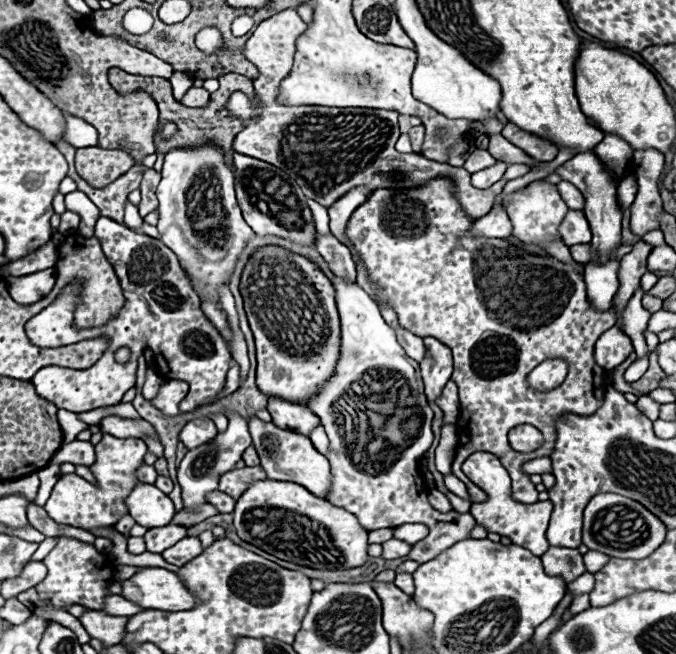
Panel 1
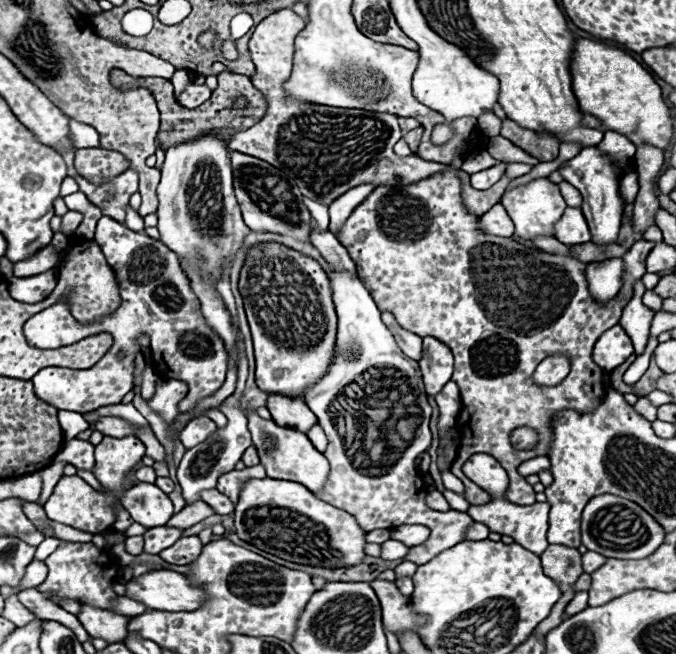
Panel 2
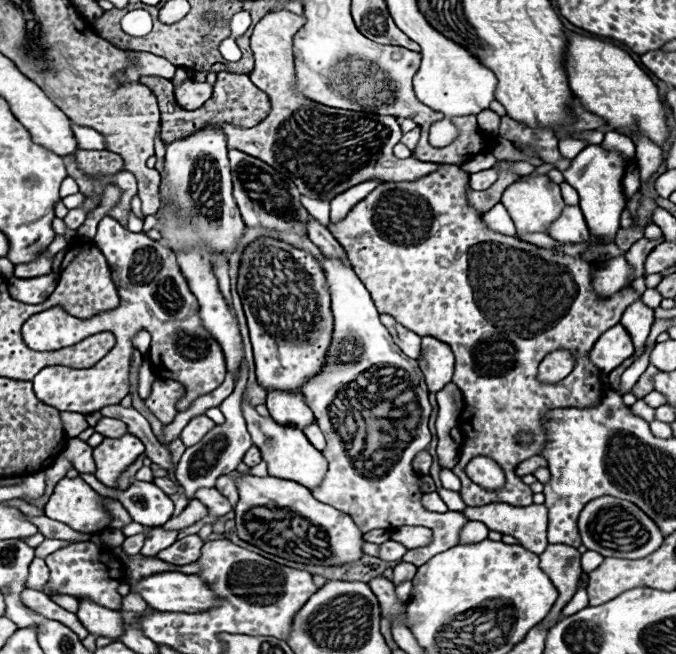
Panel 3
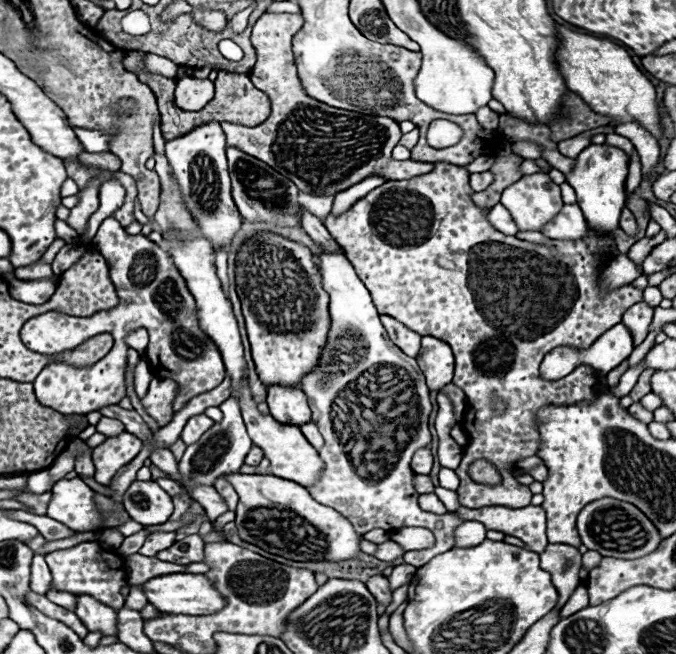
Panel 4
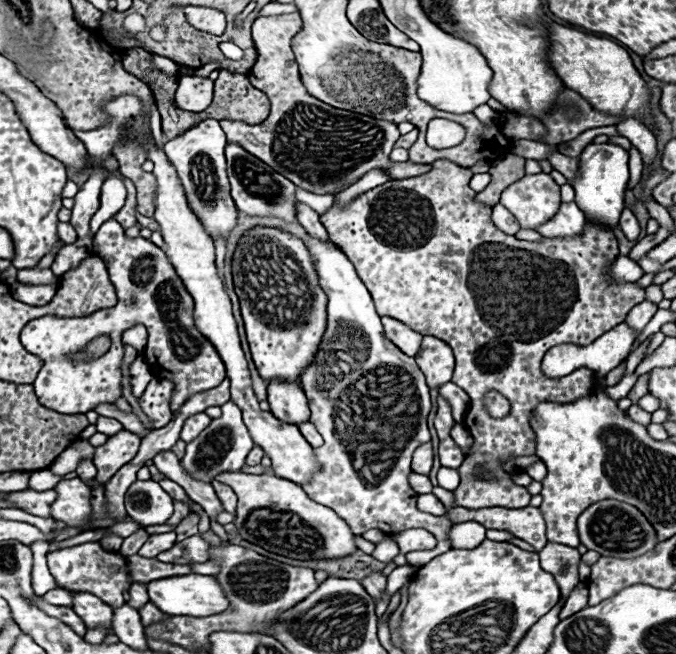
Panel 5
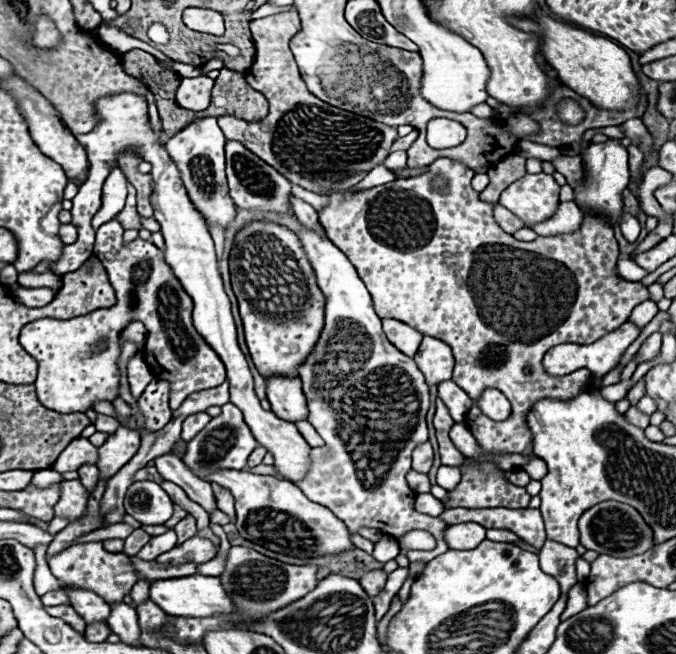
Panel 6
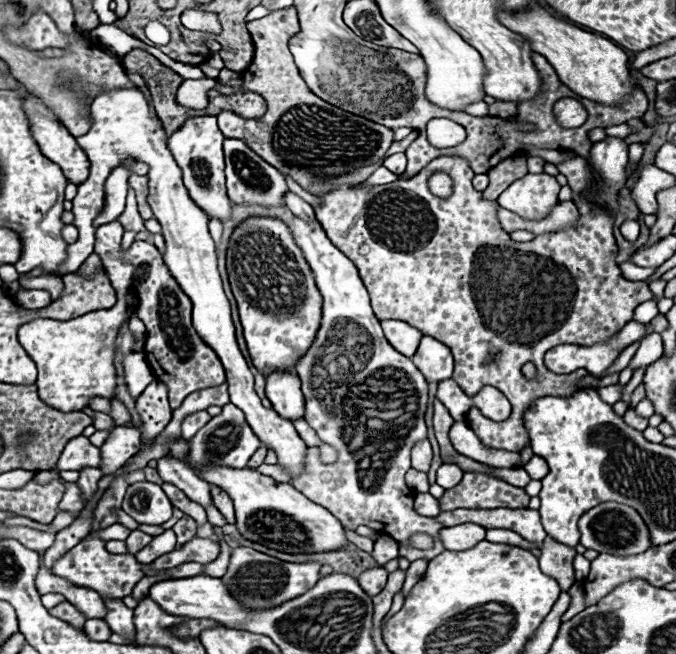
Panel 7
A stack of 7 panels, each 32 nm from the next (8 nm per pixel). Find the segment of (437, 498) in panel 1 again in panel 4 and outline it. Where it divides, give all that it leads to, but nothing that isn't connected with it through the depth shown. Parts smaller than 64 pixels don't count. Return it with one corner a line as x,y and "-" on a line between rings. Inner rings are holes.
434,492
432,494
422,494
420,496
420,506
422,506
422,510
434,512
434,514
444,514
446,512
446,506
440,502
440,498

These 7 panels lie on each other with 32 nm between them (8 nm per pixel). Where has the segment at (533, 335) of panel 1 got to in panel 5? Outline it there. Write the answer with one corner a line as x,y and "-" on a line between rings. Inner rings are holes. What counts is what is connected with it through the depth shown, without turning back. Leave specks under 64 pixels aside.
436,160
432,164
432,170
428,174
422,174
422,176
414,176
414,178
406,178
406,180
390,180
382,186
376,186
374,190
358,196
356,200
352,200
346,208
338,210
336,206
332,206
320,220
322,224
326,226
328,234
330,234
330,240
352,260
356,272
360,274
362,282
366,282
366,288
370,290
372,298
374,298
374,304
376,304
376,310
380,316
392,316
400,322
404,322
406,326
410,326
412,330
420,332
422,336
434,336
434,338
440,338
444,340
446,344
450,344
450,348
454,350
454,356
456,356
456,370
454,370
454,378
452,382
456,386
460,386
468,396
470,396
470,406
464,414
464,428
472,434
474,438
474,444
472,444
472,452
466,454
464,462
460,464
458,468
458,474
460,474
460,486
454,490
454,496
456,496
456,506
464,506
464,508
488,508
488,506
506,506
506,508
524,508
530,504
530,492
526,490
526,486
518,486
514,484
514,480
510,478
510,474
504,470
504,462
510,460
510,458
516,458
516,456
532,456
536,452
536,432
532,430
530,426
530,418
536,410
536,406
540,402
572,402
572,400
580,400
584,396
592,396
594,394
594,372
588,370
588,368
578,368
576,372
564,376
564,378
558,378
558,380
550,380
542,374
540,370
540,362
542,362
542,356
558,346
558,344
576,344
576,346
588,346
592,344
596,338
600,338
604,332
612,330
614,326
622,324
626,314
630,312
632,306
640,304
644,300
644,288
636,286
636,284
620,284
620,286
614,286
608,278
608,270
612,266
612,262
616,260
618,256
618,244
616,244
616,238
612,234
612,230
604,230
600,226
594,226
590,222
586,222
586,228
584,228
584,234
582,236
576,236
576,238
544,238
542,242
522,242
514,236
508,236
504,232
500,232
492,220
490,220
490,212
492,208
490,206
482,206
474,200
476,192
470,188
470,178
472,178
472,172
468,168
462,168
454,162
448,162
448,160
-
490,390
496,390
500,392
504,398
508,398
510,402
510,412
504,416
504,418
492,418
488,412
486,412
486,406
484,406
484,398
-
474,464
486,464
496,480
494,482
482,482
478,478
474,478

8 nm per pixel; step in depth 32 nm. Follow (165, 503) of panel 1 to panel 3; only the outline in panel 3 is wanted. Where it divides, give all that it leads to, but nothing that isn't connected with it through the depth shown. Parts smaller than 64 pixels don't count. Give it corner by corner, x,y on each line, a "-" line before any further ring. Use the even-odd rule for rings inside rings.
80,473
79,476
101,496
113,499
118,497
122,506
130,512
132,520
142,526
162,526
172,518
174,504
170,496
164,494
154,482
134,480
128,490
119,492
101,484
93,474

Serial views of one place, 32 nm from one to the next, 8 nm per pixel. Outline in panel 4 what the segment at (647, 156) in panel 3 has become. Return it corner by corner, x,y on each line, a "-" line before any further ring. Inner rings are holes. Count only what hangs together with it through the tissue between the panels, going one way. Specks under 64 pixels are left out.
636,122
620,124
620,126
616,126
616,132
632,140
632,144
636,146
636,152
640,156
642,178
648,178
652,174
652,170
656,168
656,164
660,162
660,146
658,146
658,142
644,128
640,128
640,124
636,124

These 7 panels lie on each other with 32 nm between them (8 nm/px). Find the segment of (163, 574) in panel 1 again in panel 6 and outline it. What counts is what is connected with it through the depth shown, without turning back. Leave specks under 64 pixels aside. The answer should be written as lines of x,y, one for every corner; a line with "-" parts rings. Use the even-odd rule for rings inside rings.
192,574
192,576
180,576
180,578
166,578
166,580
156,580
150,584
150,600
156,602
166,614
170,616
194,616
194,618
206,618
206,616
224,616
224,614
234,614
234,604
226,596
222,584
214,576
202,576
202,574

